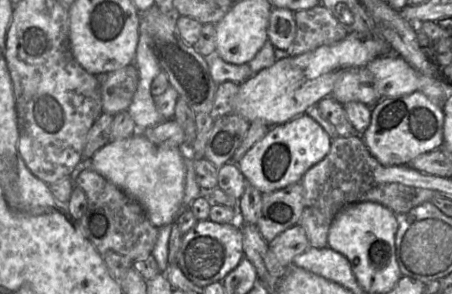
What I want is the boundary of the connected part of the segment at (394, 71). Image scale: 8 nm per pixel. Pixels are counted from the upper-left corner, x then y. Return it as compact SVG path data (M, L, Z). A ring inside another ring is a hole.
M397 54L376 58L366 68L373 74L381 98L407 95L419 89L419 72Z

